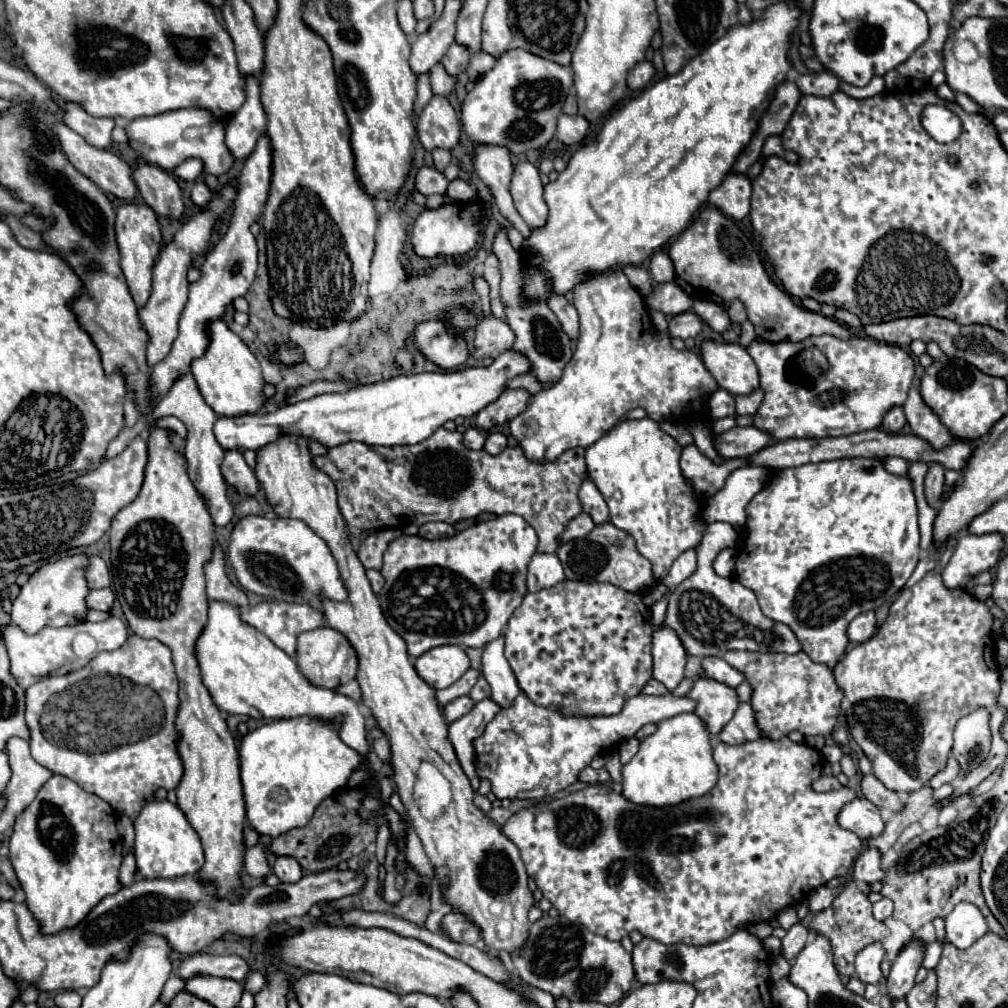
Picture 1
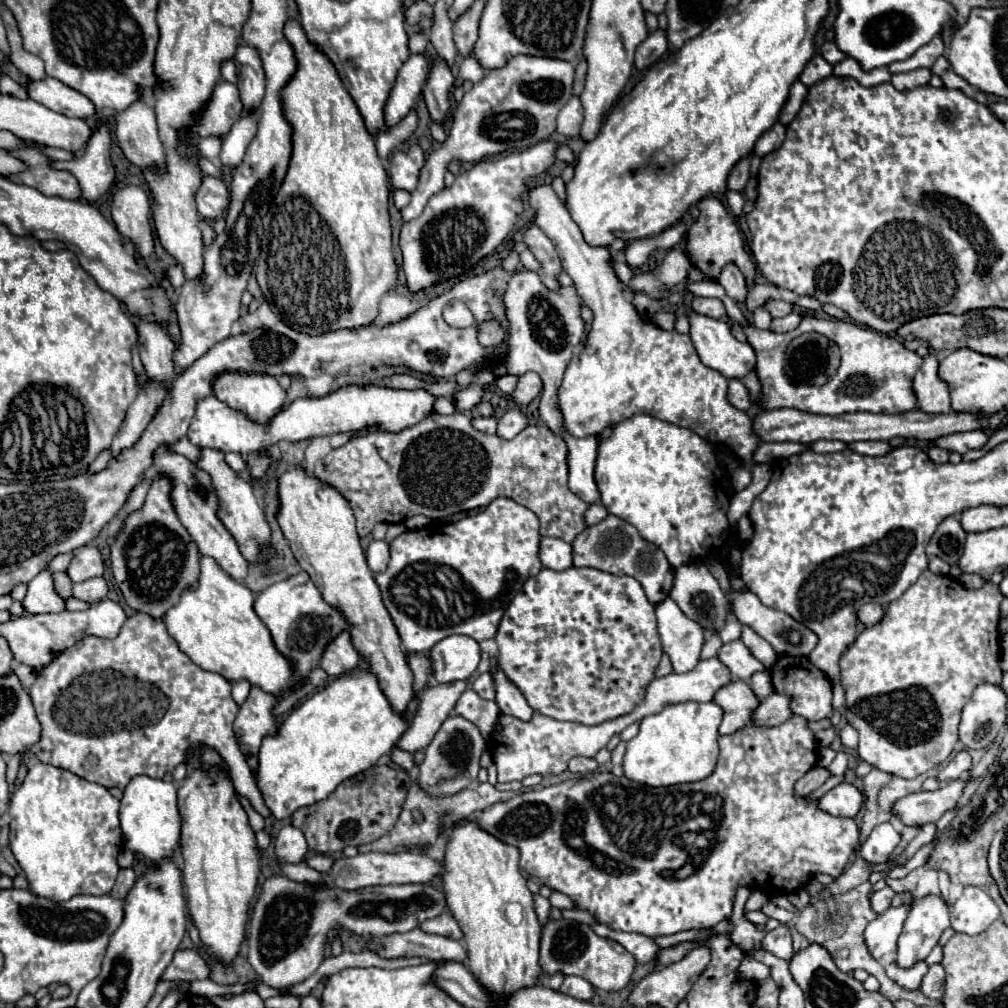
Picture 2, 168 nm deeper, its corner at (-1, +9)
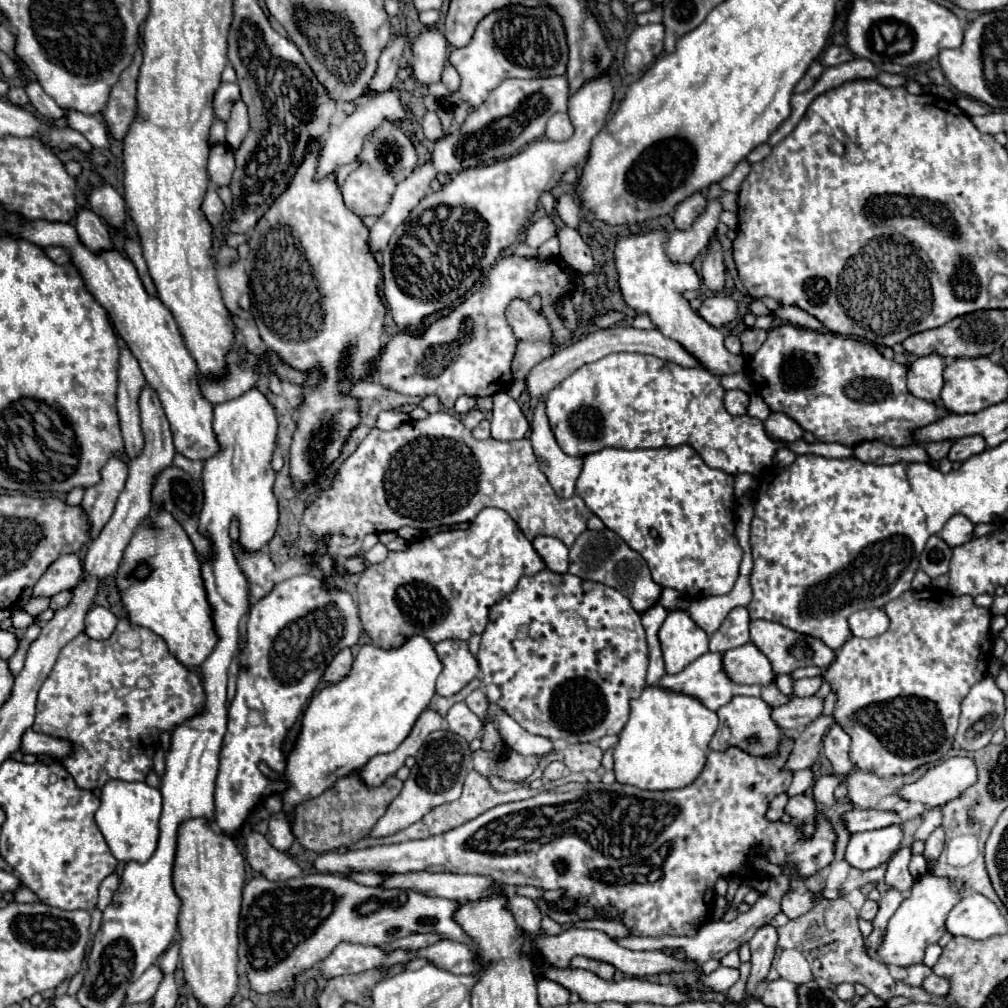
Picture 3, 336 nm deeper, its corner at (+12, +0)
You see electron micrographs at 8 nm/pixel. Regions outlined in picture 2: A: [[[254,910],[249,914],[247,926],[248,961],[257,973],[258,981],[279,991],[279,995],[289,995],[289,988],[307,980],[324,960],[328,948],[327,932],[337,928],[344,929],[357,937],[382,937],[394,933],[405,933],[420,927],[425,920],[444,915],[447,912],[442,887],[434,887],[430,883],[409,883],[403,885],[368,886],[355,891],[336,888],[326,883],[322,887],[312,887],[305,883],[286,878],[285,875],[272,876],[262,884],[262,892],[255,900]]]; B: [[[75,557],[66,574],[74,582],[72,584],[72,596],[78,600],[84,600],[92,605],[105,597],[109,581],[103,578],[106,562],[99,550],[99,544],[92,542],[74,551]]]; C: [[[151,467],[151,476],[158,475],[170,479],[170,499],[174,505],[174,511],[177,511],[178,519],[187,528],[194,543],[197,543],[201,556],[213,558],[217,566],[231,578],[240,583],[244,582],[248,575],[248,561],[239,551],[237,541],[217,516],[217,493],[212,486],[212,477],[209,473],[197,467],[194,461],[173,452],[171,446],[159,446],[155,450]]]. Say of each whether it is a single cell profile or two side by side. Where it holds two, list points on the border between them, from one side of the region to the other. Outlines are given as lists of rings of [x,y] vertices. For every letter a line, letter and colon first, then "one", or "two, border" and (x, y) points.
A: one
B: two, border (101, 577), (89, 577), (74, 583)
C: one

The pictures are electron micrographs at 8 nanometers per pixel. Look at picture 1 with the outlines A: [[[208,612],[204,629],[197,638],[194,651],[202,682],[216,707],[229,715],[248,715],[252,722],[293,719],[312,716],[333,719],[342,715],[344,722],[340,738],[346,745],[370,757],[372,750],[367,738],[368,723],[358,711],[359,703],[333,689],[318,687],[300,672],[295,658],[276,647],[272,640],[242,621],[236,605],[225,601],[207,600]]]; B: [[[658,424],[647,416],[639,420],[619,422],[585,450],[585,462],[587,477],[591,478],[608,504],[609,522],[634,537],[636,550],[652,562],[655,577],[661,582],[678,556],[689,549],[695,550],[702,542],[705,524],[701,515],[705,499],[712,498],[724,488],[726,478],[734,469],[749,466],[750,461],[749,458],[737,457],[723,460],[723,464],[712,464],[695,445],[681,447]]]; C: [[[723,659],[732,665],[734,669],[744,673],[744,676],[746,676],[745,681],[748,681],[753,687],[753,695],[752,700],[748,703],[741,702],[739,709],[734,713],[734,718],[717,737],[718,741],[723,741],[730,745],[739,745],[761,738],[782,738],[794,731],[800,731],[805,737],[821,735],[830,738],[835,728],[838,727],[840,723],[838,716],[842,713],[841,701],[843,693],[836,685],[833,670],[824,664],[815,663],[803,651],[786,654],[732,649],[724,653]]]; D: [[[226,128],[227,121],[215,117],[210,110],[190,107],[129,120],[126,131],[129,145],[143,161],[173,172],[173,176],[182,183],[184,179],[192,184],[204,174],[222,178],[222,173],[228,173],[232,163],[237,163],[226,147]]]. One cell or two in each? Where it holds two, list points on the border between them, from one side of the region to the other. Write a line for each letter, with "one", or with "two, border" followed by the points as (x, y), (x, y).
A: one
B: two, border (683, 448), (679, 458), (681, 473), (691, 483), (694, 490), (704, 499)
C: two, border (749, 701), (757, 719), (764, 737)
D: two, border (173, 171), (184, 160), (196, 157), (203, 162), (203, 174)

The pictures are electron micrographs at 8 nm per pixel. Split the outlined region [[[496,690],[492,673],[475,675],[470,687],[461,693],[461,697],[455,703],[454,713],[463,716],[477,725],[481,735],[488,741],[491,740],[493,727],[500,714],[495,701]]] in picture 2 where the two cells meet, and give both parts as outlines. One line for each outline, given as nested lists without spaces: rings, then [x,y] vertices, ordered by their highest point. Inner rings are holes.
[[[485,672],[484,674],[473,676],[470,687],[474,692],[477,692],[480,698],[495,701],[496,690],[493,683],[492,673]]]
[[[467,687],[455,703],[454,713],[463,716],[477,725],[481,735],[488,741],[491,740],[493,727],[500,714],[497,702],[480,698],[477,692]]]

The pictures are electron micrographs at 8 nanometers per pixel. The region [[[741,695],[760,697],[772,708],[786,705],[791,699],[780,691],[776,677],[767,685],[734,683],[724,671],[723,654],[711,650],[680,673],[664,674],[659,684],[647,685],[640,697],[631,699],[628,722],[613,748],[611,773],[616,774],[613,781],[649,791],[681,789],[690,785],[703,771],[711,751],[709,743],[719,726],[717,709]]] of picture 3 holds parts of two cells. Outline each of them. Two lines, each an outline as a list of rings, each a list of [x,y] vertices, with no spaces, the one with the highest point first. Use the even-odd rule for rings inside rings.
[[[708,650],[708,653],[704,653],[704,655],[701,655],[701,657],[692,661],[692,663],[684,667],[680,673],[664,674],[662,678],[660,678],[659,685],[665,689],[671,689],[672,691],[695,697],[695,699],[700,699],[708,709],[711,709],[714,712],[716,712],[717,709],[720,709],[720,707],[727,705],[732,698],[741,695],[760,697],[766,701],[766,703],[770,704],[772,708],[786,705],[786,703],[789,703],[791,699],[791,696],[785,695],[780,691],[777,686],[776,677],[767,685],[746,685],[734,683],[734,681],[732,681],[724,671],[723,654],[712,652],[711,650]]]
[[[647,685],[642,690],[640,697],[631,699],[630,716],[618,735],[617,745],[614,749],[614,766],[612,770],[613,781],[625,785],[633,785],[638,789],[649,791],[667,791],[681,789],[690,785],[703,771],[707,755],[709,754],[709,743],[718,730],[718,714],[708,709],[700,699],[690,695],[665,689],[657,685]]]

